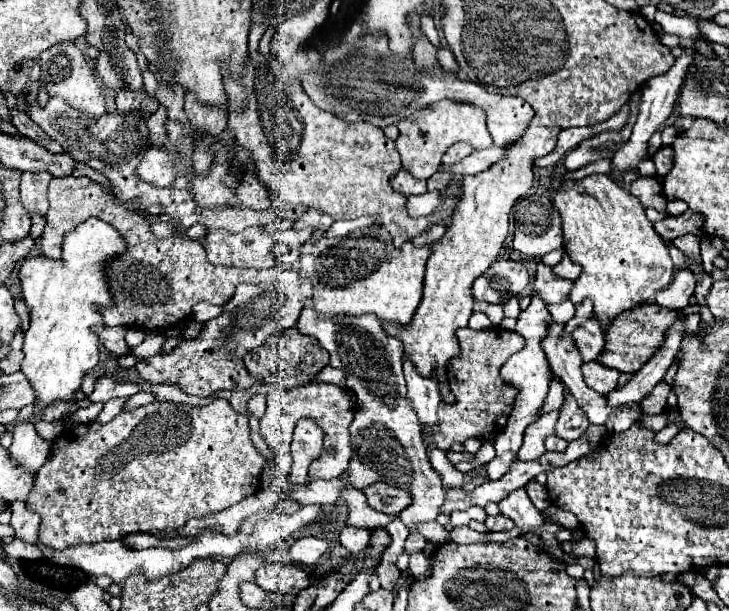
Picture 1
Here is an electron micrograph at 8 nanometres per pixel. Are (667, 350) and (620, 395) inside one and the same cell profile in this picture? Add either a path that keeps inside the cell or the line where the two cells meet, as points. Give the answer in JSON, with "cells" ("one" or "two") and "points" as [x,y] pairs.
{"cells":"one","points":[[644,373]]}

